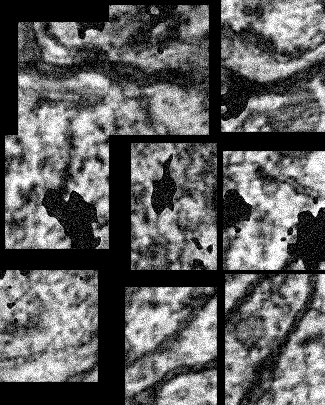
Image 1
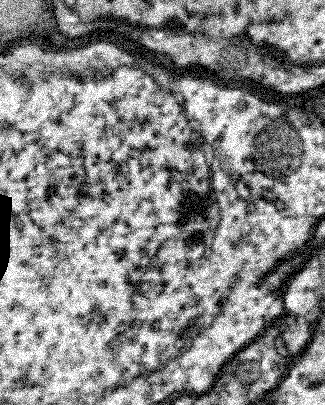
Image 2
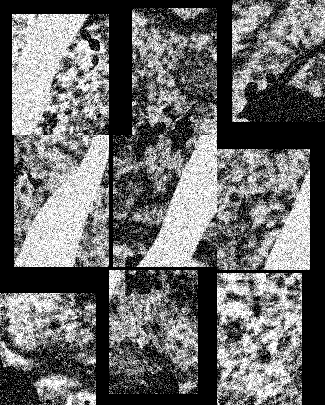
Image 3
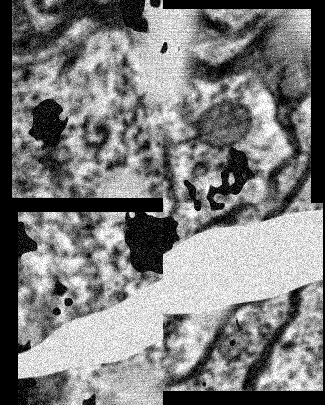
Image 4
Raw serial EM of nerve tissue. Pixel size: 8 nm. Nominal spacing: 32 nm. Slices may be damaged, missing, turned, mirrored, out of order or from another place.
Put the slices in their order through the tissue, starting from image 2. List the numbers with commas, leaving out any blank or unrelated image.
2, 1, 3, 4

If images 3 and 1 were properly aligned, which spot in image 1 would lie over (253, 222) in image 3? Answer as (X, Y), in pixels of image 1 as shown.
(77, 151)

